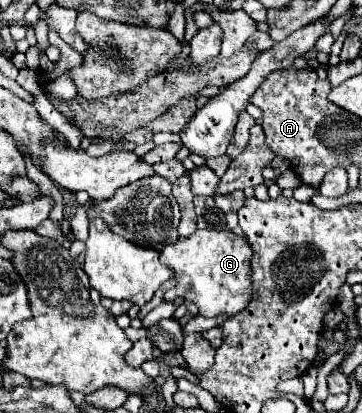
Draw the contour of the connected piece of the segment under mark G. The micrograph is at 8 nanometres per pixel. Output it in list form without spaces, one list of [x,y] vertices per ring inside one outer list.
[[[196,230],[188,238],[180,236],[176,244],[168,244],[160,252],[162,264],[176,274],[176,294],[194,302],[206,318],[218,314],[234,316],[246,308],[250,302],[250,256],[252,248],[246,238],[240,238],[230,230]]]

